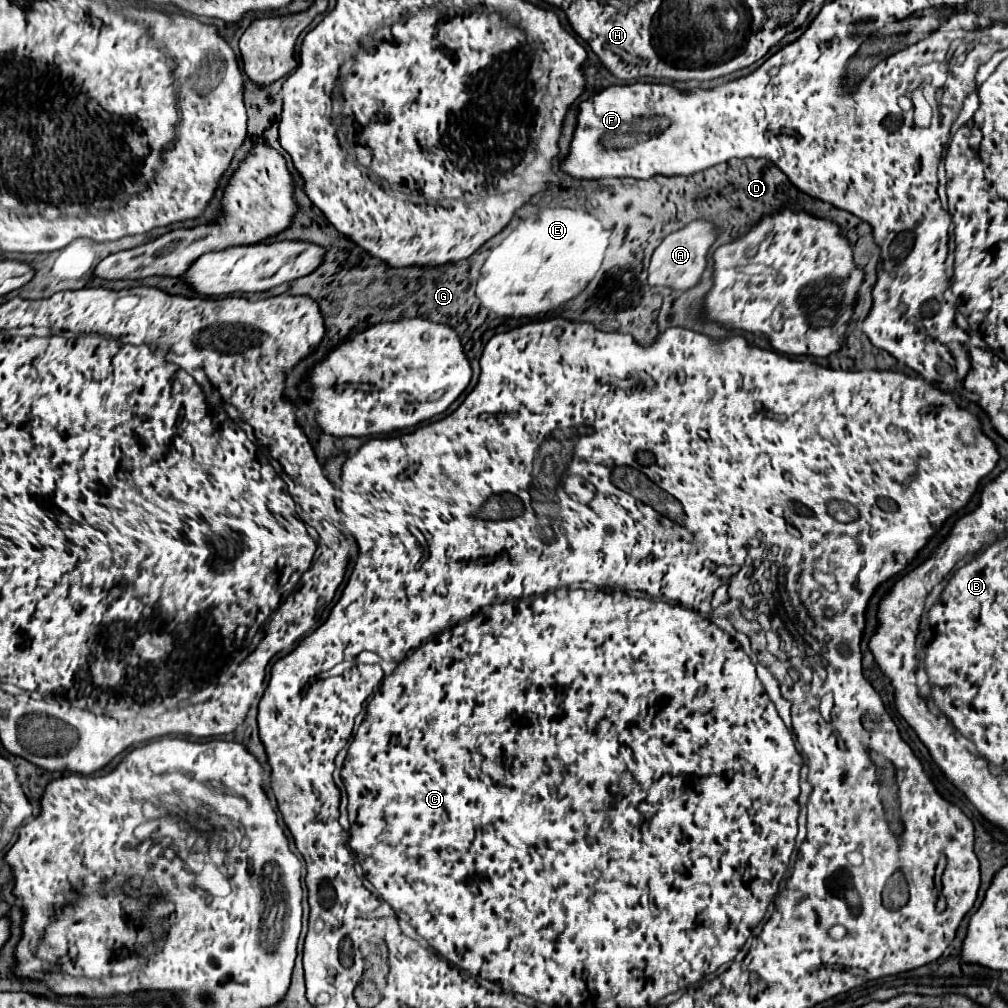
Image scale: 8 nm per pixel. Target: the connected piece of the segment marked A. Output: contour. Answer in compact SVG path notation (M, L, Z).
M692 221L684 229L670 233L652 253L650 267L648 267L648 283L652 287L670 287L670 289L690 289L700 281L700 275L706 267L706 253L708 247L714 243L714 237L718 235L718 229L714 223L704 221Z

